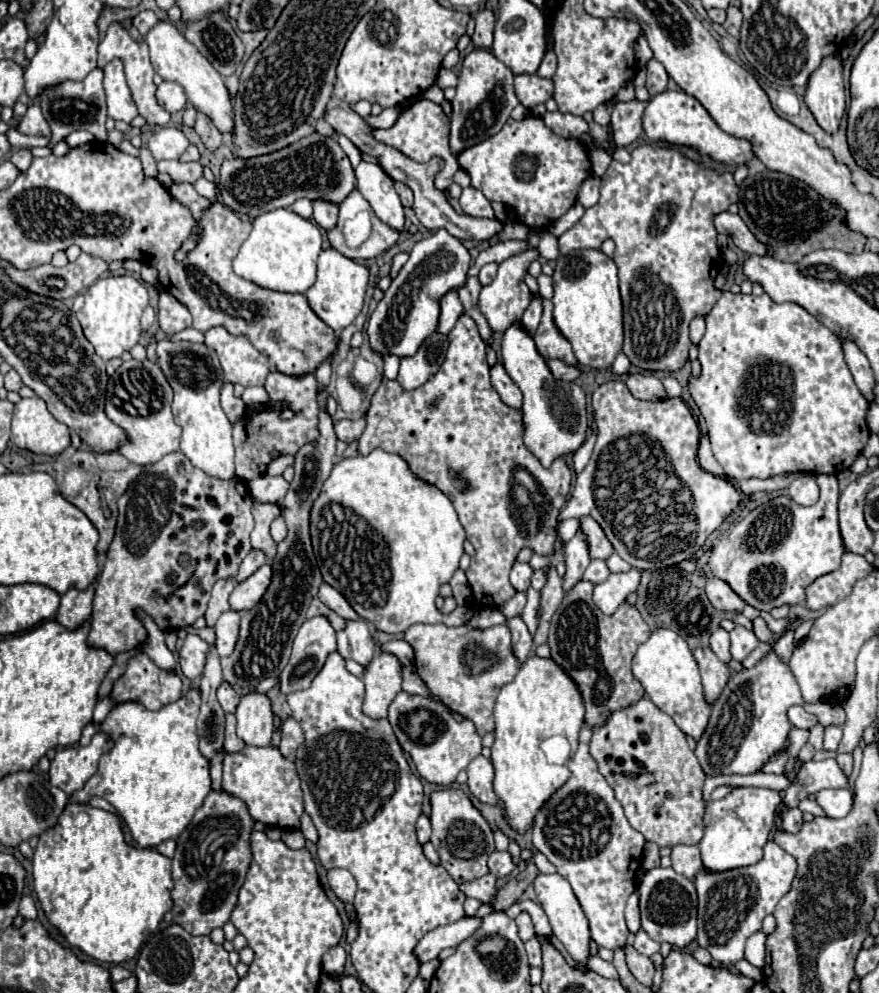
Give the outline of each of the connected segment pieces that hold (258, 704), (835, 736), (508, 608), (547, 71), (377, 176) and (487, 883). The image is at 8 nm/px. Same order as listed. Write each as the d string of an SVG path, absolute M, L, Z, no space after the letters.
M252 692L242 698L238 710L238 736L246 746L270 746L272 738L272 704L264 694Z
M828 726L826 736L824 736L824 748L826 750L836 750L842 738L842 728L840 726Z
M518 592L506 604L502 604L500 612L506 614L506 620L510 620L510 618L514 618L514 616L518 616L522 612L524 604L526 604L526 594L524 592Z
M548 50L536 74L538 74L540 78L552 78L554 72L556 72L556 54L554 54L552 50Z
M362 160L356 166L356 180L358 192L370 202L376 216L388 226L404 230L404 210L394 190L394 180L382 170L382 166Z
M486 874L472 882L460 882L458 886L466 894L466 898L476 898L484 904L490 902L490 898L496 894L496 878L492 874Z

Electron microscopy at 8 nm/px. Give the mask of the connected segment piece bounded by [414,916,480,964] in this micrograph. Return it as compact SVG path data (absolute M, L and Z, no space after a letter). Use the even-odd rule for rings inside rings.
M464 916L462 920L454 922L454 924L446 924L446 926L440 926L432 932L428 932L414 948L414 956L420 964L436 958L440 954L440 950L444 948L450 948L450 946L458 946L462 940L470 938L470 934L474 934L474 930L478 930L480 926L480 920L478 918L470 918L470 916Z

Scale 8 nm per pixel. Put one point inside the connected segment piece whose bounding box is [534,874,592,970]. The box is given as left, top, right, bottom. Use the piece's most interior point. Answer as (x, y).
(569, 925)

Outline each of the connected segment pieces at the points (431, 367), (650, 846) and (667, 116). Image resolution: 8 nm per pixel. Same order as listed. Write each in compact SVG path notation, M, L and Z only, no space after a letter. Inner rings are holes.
M434 332L430 338L426 338L414 356L402 358L396 378L398 384L406 390L414 390L428 382L438 372L438 366L444 362L446 346L448 338L440 332Z
M648 842L644 846L644 860L642 860L642 868L650 870L660 866L660 854L658 854L658 846L654 842Z
M666 90L662 94L652 96L644 110L644 132L654 142L688 146L688 148L694 148L700 156L708 156L714 162L720 162L726 166L748 164L750 160L756 158L752 144L746 138L736 138L736 136L730 136L724 130L720 130L720 126L712 120L708 110L694 96L690 96L686 92Z

